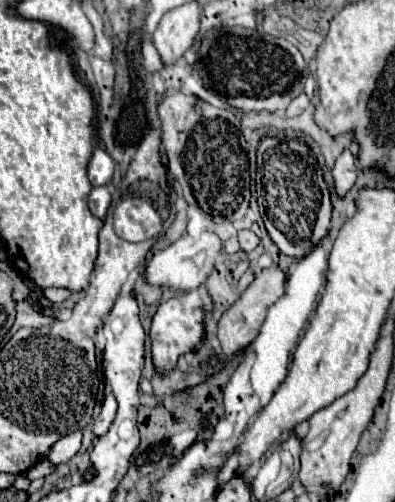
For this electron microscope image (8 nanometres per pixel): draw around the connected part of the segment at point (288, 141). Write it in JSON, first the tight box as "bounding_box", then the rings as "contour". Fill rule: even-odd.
{"bounding_box":[257,136,331,256],"contour":[[[263,136],[257,146],[257,202],[265,228],[277,248],[291,256],[307,256],[331,224],[331,190],[311,148],[297,138]]]}

